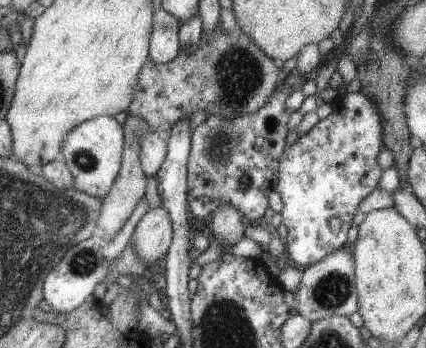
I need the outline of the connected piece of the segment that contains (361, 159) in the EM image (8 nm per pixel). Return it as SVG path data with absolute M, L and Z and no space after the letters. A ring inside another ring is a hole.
M359 90L342 93L334 98L331 112L324 119L318 120L308 132L298 137L292 146L282 150L276 180L278 196L283 202L279 214L280 222L287 230L284 249L286 258L292 260L295 267L310 266L326 254L334 252L336 248L344 246L346 232L352 216L356 214L358 202L376 188L376 182L380 179L380 166L376 162L376 156L383 147L381 122L381 115L366 94ZM330 218L340 220L338 230L332 230L328 226Z

